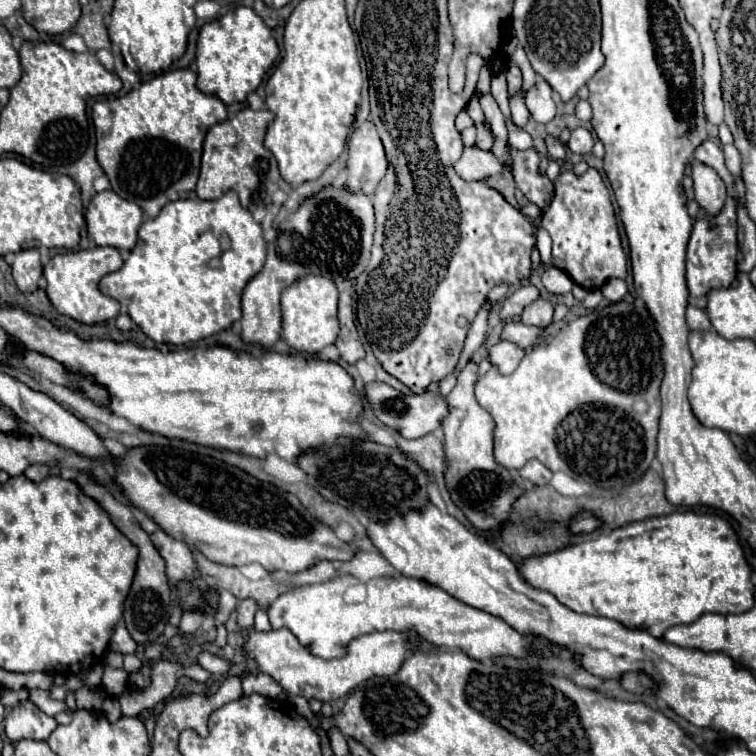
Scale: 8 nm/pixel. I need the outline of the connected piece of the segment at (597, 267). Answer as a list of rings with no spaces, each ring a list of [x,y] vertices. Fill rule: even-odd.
[[[588,168],[582,176],[576,176],[572,170],[564,170],[554,182],[554,198],[544,214],[544,228],[554,240],[552,262],[564,260],[564,242],[568,238],[568,276],[572,282],[580,284],[586,290],[602,288],[610,278],[626,278],[628,262],[620,244],[616,214],[610,202],[608,188],[604,186],[602,176]]]

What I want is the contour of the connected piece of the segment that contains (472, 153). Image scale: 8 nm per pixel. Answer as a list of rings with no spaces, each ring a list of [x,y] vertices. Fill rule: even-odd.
[[[477,146],[464,147],[460,160],[454,164],[456,174],[464,180],[484,180],[502,168],[492,152],[484,152]]]

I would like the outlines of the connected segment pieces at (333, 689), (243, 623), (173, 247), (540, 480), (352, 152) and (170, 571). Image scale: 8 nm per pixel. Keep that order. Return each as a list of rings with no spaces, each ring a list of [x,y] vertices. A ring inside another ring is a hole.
[[[282,628],[282,630],[268,630],[268,632],[250,630],[242,650],[250,660],[256,662],[260,672],[272,676],[284,688],[288,696],[306,696],[308,700],[316,698],[320,702],[334,702],[372,676],[394,674],[404,662],[408,648],[416,646],[418,642],[420,640],[414,632],[410,634],[396,634],[390,630],[372,632],[352,640],[346,656],[324,660],[324,658],[312,656],[290,630]],[[408,636],[412,636],[414,640],[408,640]]]
[[[246,598],[246,600],[238,602],[238,626],[242,630],[248,630],[248,628],[254,626],[256,608],[258,608],[258,604],[252,598]]]
[[[230,190],[218,200],[180,199],[168,202],[154,220],[148,220],[140,226],[138,244],[130,258],[120,270],[106,274],[100,280],[100,292],[124,304],[130,318],[154,342],[195,343],[228,330],[232,322],[240,320],[242,290],[248,280],[262,270],[264,260],[266,240],[262,238],[262,228],[252,214],[240,206],[236,192]]]
[[[530,460],[530,462],[526,462],[518,472],[520,472],[522,478],[530,480],[530,482],[536,484],[536,486],[546,486],[546,484],[550,482],[550,478],[552,478],[552,472],[550,472],[540,460]]]
[[[372,122],[358,126],[348,142],[348,178],[344,182],[346,190],[374,194],[378,182],[388,170],[388,160],[384,154],[382,140]]]
[[[156,530],[154,534],[150,534],[150,540],[164,558],[166,576],[170,578],[172,584],[178,584],[180,580],[192,580],[198,576],[192,552],[184,542],[174,540],[164,530]]]

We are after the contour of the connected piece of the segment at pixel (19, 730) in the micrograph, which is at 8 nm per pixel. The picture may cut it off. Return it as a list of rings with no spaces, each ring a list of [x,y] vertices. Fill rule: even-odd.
[[[32,702],[16,704],[12,712],[4,718],[4,732],[10,742],[18,742],[24,738],[46,740],[56,726],[58,722],[52,716],[46,716]]]

